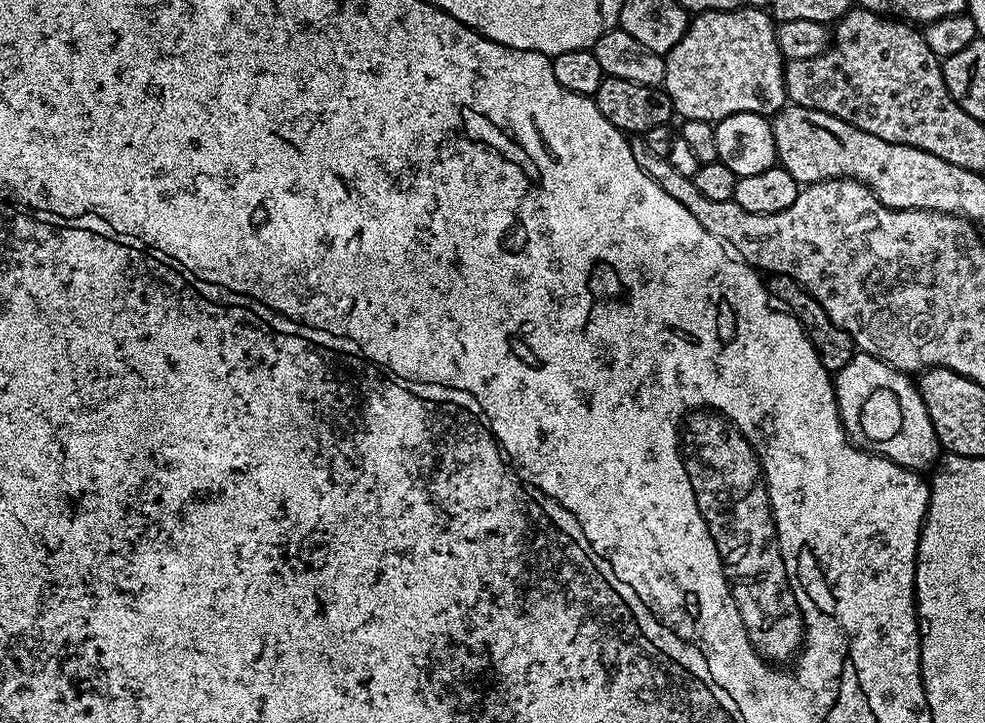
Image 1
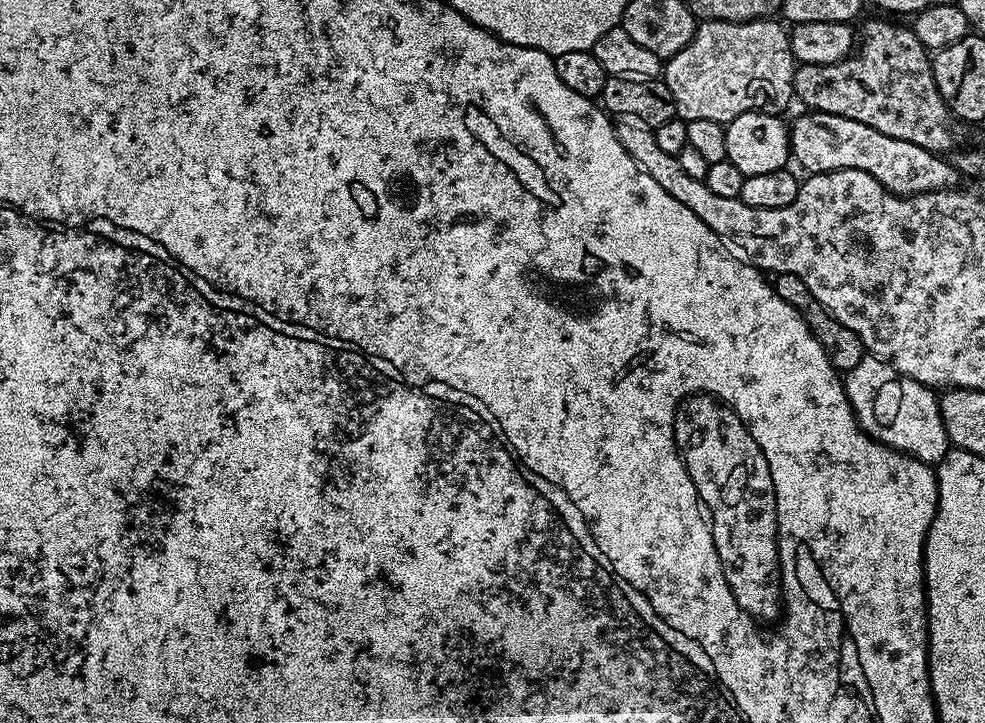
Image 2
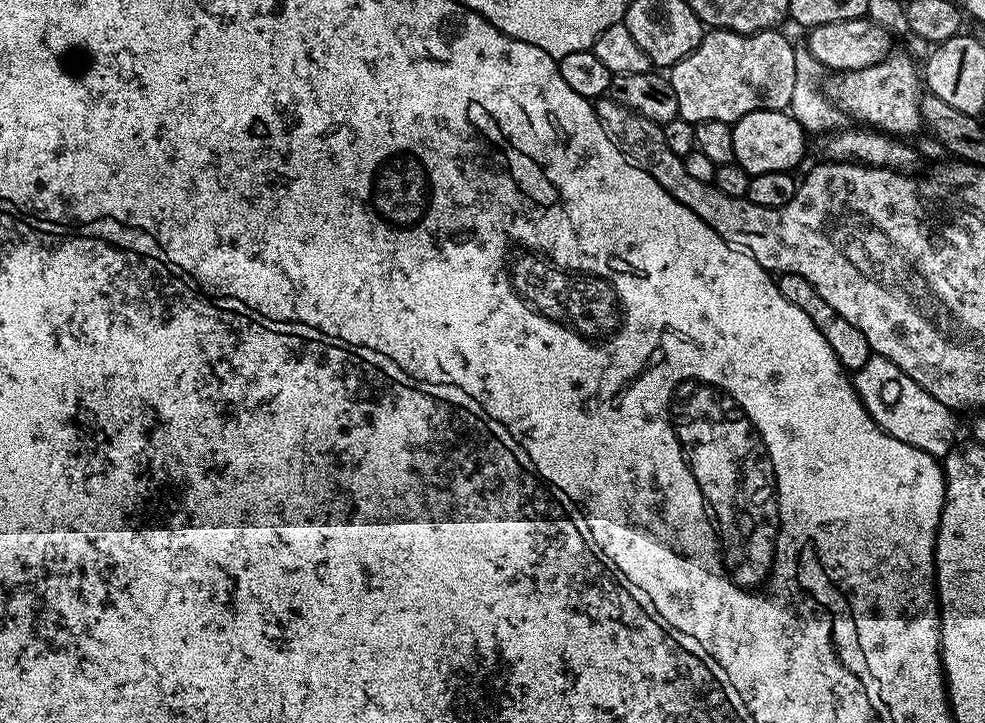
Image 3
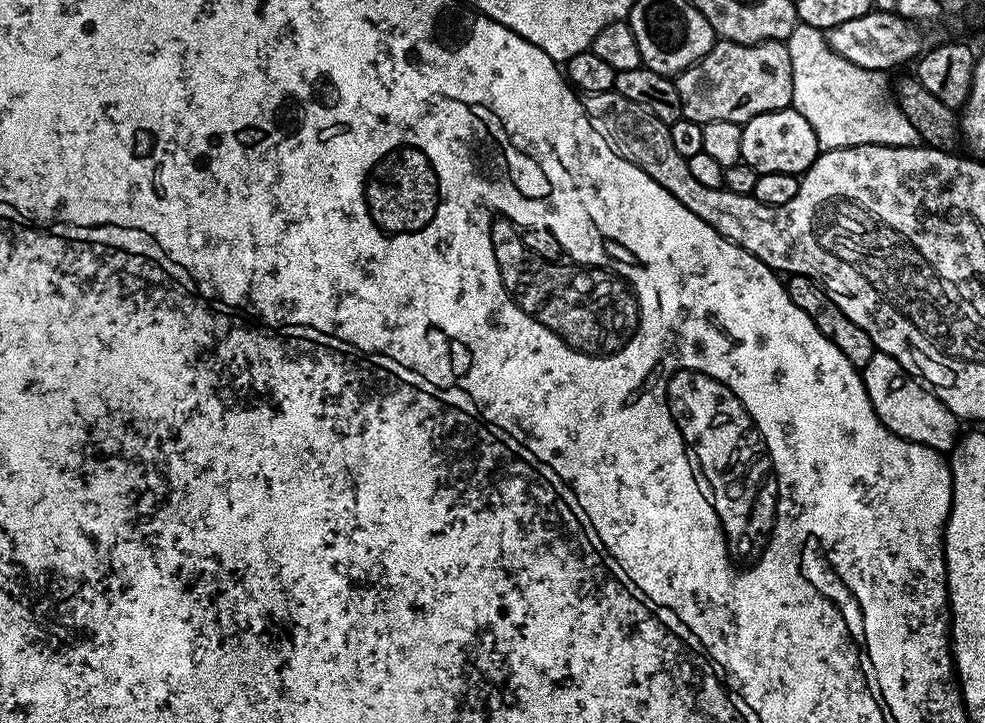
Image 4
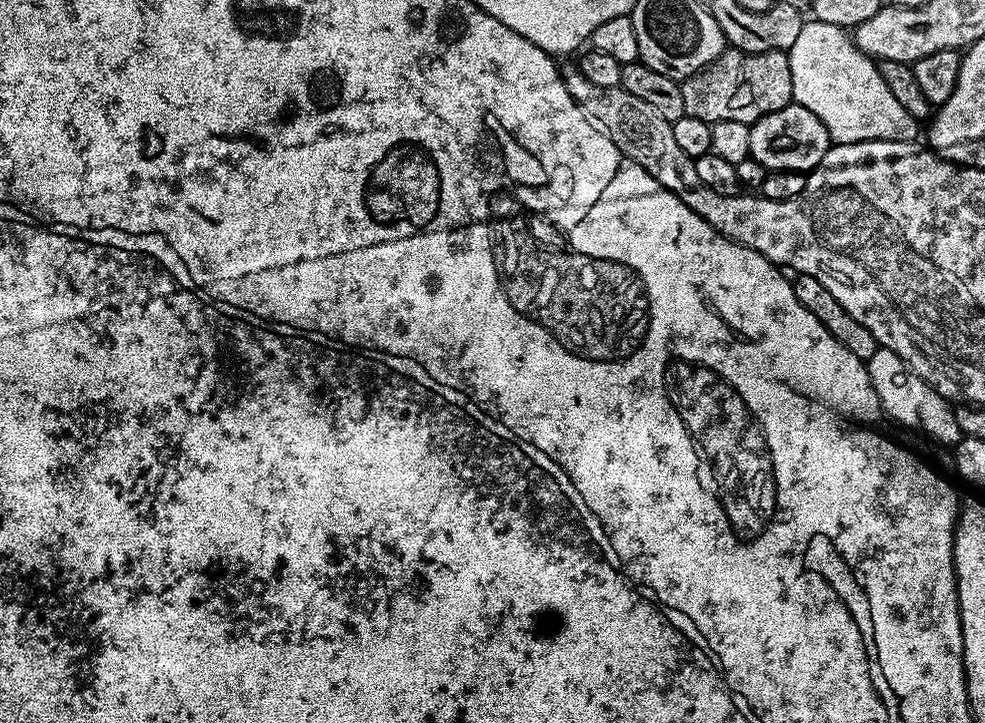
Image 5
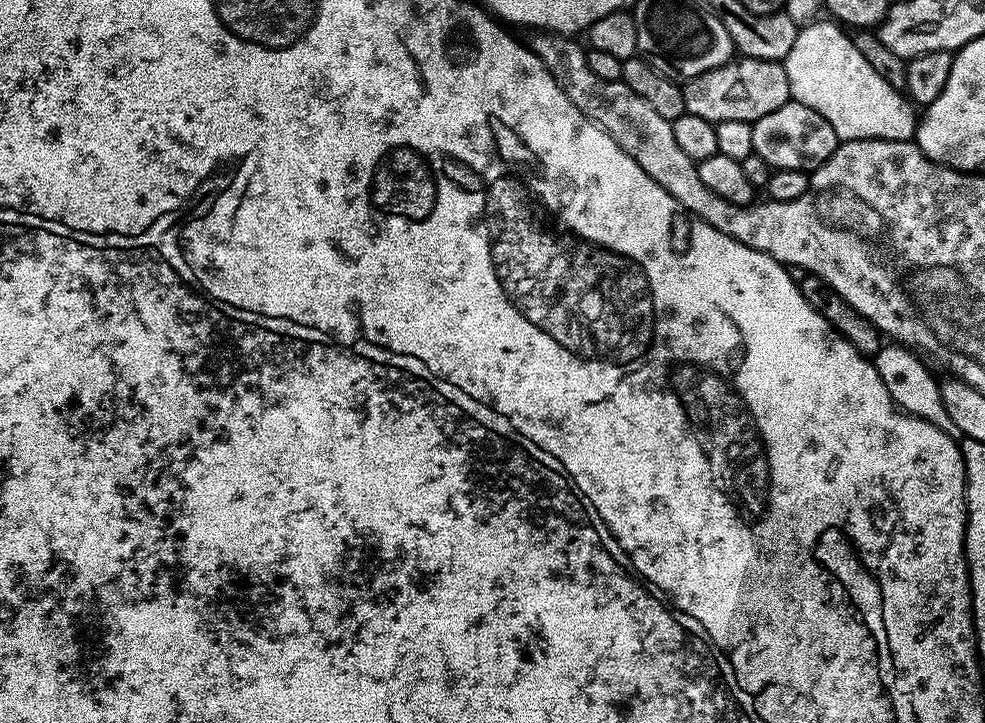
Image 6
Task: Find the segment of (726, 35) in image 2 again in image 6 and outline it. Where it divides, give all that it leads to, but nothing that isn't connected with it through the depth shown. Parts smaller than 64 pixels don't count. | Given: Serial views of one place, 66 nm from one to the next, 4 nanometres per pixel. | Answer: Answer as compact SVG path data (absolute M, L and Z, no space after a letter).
M733 58L714 70L706 70L692 80L683 81L684 110L698 114L713 124L731 120L755 122L766 114L774 114L782 105L789 103L790 84L783 63L778 60L758 58Z

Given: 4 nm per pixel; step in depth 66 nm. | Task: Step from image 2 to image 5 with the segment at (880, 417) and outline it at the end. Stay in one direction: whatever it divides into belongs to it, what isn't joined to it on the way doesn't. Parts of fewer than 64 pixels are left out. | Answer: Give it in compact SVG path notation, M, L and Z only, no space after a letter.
M877 347L874 358L867 362L870 382L878 394L883 415L892 420L897 420L904 428L913 428L916 432L925 432L932 440L937 440L940 444L949 444L955 446L960 443L962 433L953 405L944 399L938 390L934 390L922 379L913 368L894 350L889 348Z

